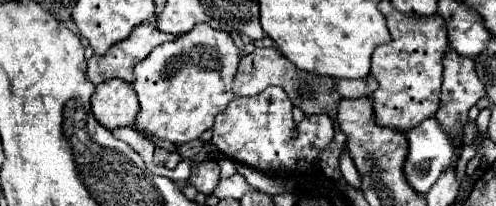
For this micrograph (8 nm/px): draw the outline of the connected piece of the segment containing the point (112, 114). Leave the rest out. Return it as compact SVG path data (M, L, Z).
M109 79L97 85L91 99L95 119L105 129L131 127L135 129L135 115L139 115L139 101L133 87L121 79Z

